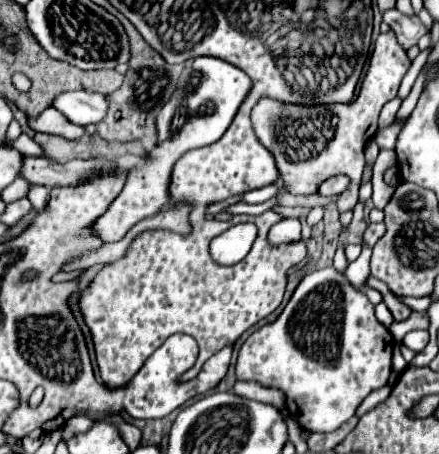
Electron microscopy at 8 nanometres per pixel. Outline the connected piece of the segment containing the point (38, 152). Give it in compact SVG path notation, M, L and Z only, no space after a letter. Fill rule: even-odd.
M26 134L17 137L17 151L31 156L43 156L43 149Z

